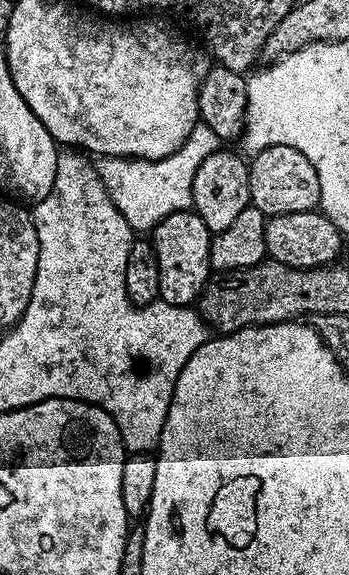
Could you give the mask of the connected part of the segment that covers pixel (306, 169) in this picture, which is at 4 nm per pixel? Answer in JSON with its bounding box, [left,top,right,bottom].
[248,146,321,217]

